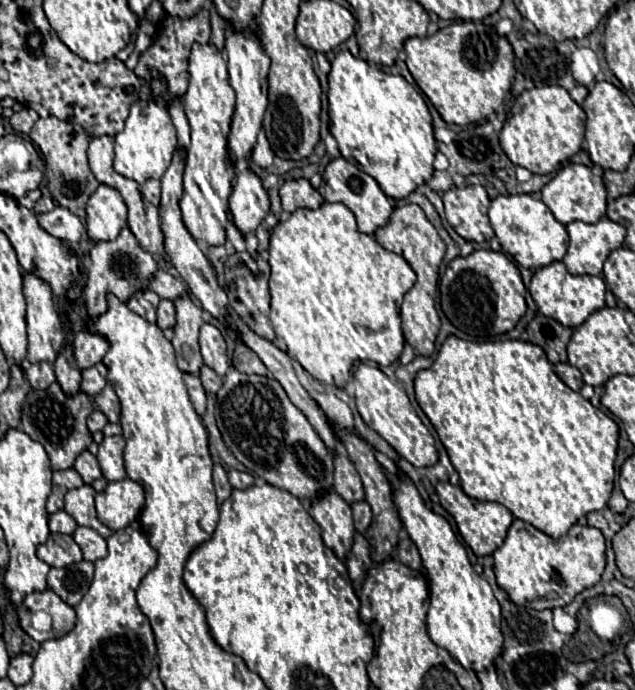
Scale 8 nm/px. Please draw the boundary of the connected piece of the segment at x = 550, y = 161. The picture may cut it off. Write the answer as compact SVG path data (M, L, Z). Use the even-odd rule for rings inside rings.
M542 86L522 92L516 98L512 116L500 132L504 154L532 174L550 174L562 168L580 148L584 140L584 110L570 98L562 86Z

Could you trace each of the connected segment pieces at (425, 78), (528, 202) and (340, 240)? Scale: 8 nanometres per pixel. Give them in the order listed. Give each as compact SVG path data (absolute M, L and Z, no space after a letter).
M452 22L450 26L438 30L434 36L426 38L408 38L404 44L406 52L406 64L416 80L418 88L428 96L432 106L440 112L446 124L480 124L484 122L492 112L496 112L504 104L504 96L510 92L516 76L514 68L514 52L510 42L504 36L498 36L492 28L488 34L482 24L474 22Z
M516 194L516 196L498 196L492 200L490 210L490 224L496 232L496 238L500 240L500 246L504 252L508 252L520 266L528 270L538 270L544 266L550 266L556 260L562 260L568 248L568 232L566 226L562 226L552 212L546 208L546 204L530 194Z
M324 202L318 210L300 208L292 212L286 220L274 226L268 252L272 268L270 322L276 336L286 342L288 354L294 356L318 382L344 388L354 362L390 366L400 358L404 348L400 304L404 294L416 284L416 274L402 256L382 248L374 236L358 232L356 218L344 204Z

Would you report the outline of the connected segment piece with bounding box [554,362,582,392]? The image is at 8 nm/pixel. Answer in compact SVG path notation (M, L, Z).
M560 362L560 364L554 364L554 368L556 368L556 374L560 376L560 380L564 380L564 384L568 384L574 392L580 392L582 376L580 376L580 372L574 366Z

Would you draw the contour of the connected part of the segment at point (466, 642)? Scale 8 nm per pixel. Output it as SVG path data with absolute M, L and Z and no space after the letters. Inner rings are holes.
M400 476L400 488L394 492L394 504L422 556L422 566L426 570L430 586L428 634L432 642L448 650L450 656L464 668L474 672L488 670L504 650L504 638L500 632L500 604L492 594L490 584L472 568L466 548L456 538L448 520L426 508L410 478Z

